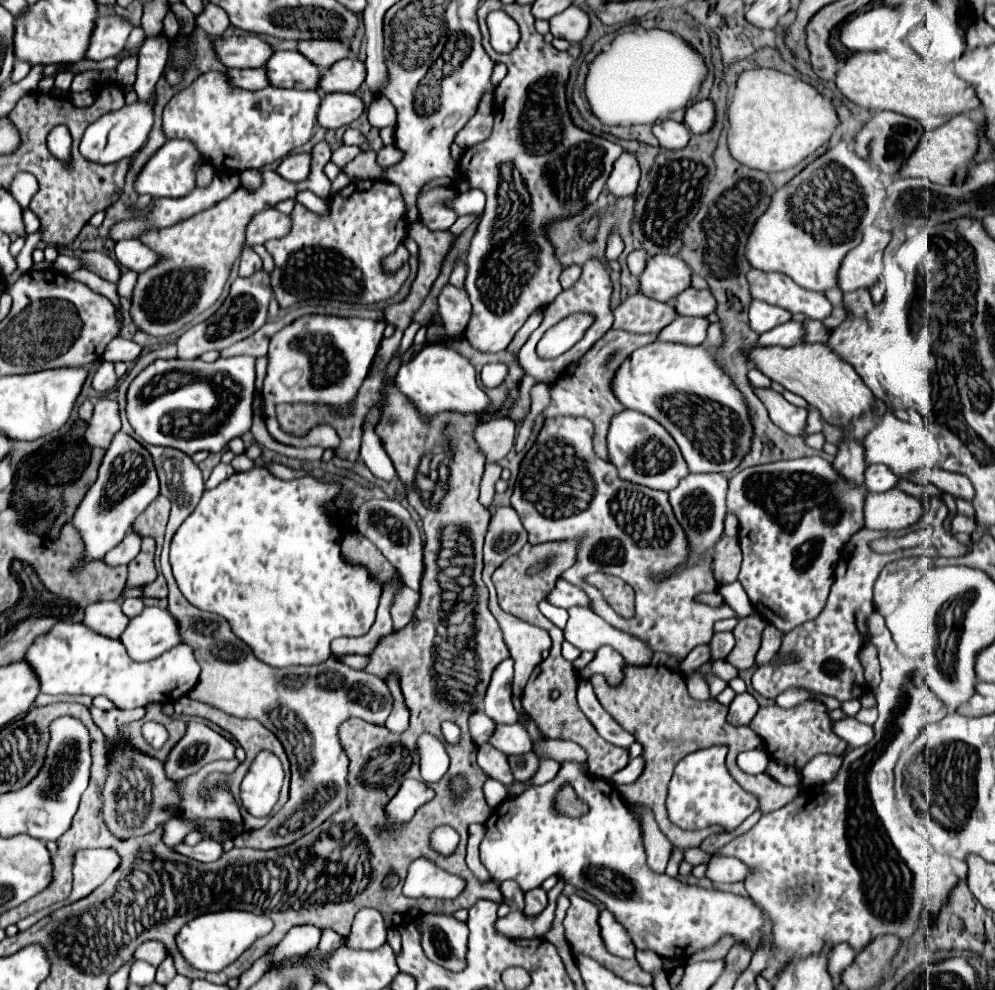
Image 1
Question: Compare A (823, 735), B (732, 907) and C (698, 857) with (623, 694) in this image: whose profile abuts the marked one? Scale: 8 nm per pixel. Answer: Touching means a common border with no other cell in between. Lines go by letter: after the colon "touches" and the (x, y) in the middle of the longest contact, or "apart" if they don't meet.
A: touches (755, 733)
B: touches (621, 796)
C: touches (691, 847)

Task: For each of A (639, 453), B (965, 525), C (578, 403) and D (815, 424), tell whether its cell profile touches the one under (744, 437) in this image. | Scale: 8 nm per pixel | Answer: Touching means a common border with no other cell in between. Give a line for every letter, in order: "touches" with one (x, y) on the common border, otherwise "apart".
A: touches (666, 431)
B: apart
C: touches (618, 370)
D: apart

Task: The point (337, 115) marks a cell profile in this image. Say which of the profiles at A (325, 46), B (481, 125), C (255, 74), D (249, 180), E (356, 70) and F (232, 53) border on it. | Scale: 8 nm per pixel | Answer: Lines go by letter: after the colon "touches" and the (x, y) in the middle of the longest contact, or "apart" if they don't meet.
A: apart
B: apart
C: apart
D: apart
E: touches (339, 91)
F: apart

